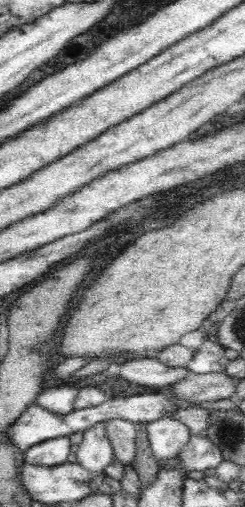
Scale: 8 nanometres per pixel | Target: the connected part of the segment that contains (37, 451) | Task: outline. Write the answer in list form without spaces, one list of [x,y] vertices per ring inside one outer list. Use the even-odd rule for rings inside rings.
[[[68,436],[45,439],[41,444],[33,444],[24,451],[24,462],[37,466],[57,466],[67,462],[71,448]]]

